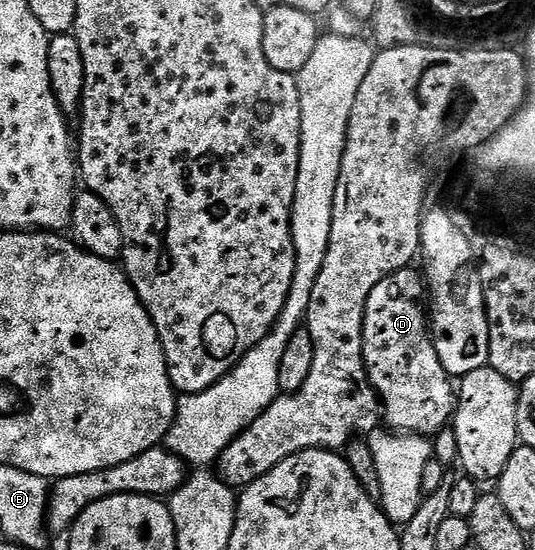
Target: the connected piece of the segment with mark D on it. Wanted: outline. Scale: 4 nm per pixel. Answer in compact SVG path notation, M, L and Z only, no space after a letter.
M415 268L398 270L385 276L385 280L369 292L363 321L363 363L367 365L367 379L379 396L386 425L392 431L434 436L452 421L457 390L451 375L445 372L441 364L441 356L437 356L435 341L431 339L429 310L425 305L425 278Z

